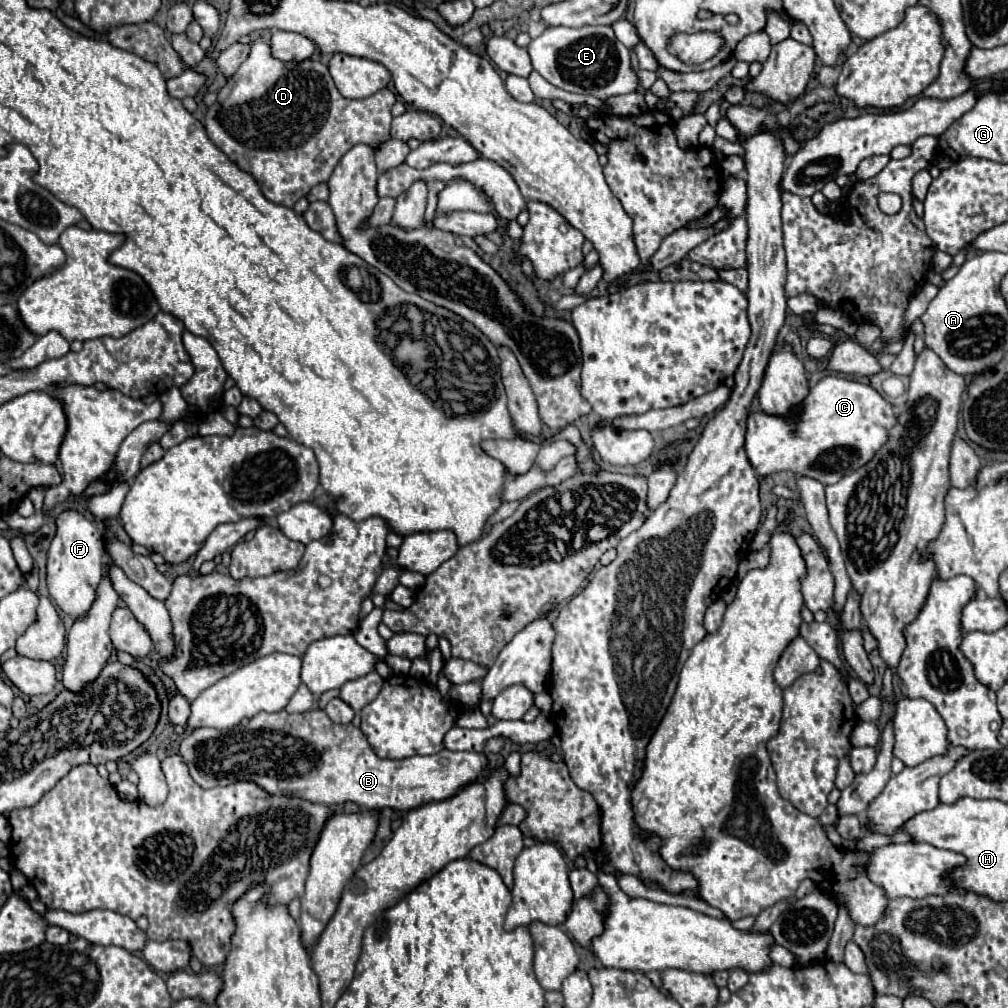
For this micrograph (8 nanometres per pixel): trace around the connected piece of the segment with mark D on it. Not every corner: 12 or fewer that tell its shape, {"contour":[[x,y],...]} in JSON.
{"contour":[[265,38],[205,112],[211,142],[293,208],[395,96],[339,94]]}

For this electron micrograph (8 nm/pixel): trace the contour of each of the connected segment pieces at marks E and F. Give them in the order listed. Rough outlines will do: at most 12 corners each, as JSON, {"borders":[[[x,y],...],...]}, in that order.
{"borders":[[[551,26],[527,46],[551,84],[599,98],[641,88],[611,26]],[[75,510],[57,518],[47,588],[79,620],[103,578],[101,530]]]}

